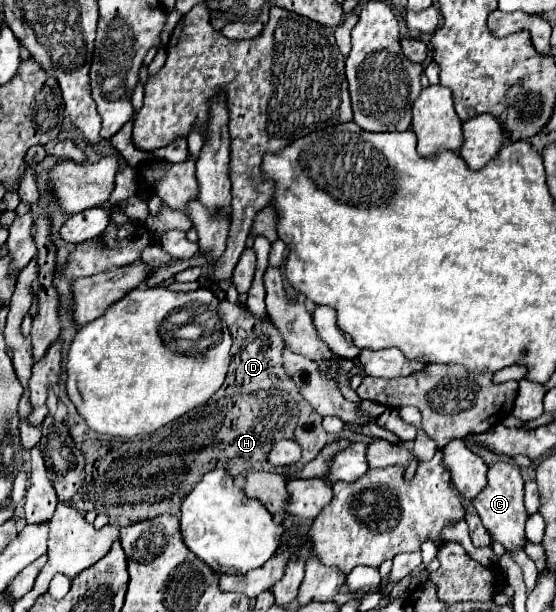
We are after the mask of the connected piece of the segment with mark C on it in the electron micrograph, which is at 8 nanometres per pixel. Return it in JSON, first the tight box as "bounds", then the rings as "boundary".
{"bounds":[472,462,528,552],"boundary":[[[494,462],[488,466],[486,474],[486,486],[478,496],[472,500],[472,506],[476,508],[478,516],[482,518],[482,524],[490,532],[494,542],[500,542],[508,552],[522,548],[526,542],[524,536],[524,522],[528,518],[528,512],[524,508],[524,480],[520,474],[520,468],[510,462]]]}

